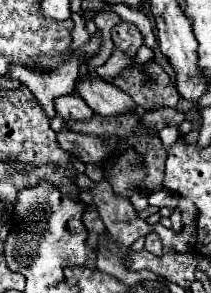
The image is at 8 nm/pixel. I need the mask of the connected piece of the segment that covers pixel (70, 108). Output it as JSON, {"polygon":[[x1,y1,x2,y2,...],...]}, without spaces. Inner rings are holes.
{"polygon":[[64,95,56,99,56,111,64,121,88,121,94,117,94,111,78,95]]}

